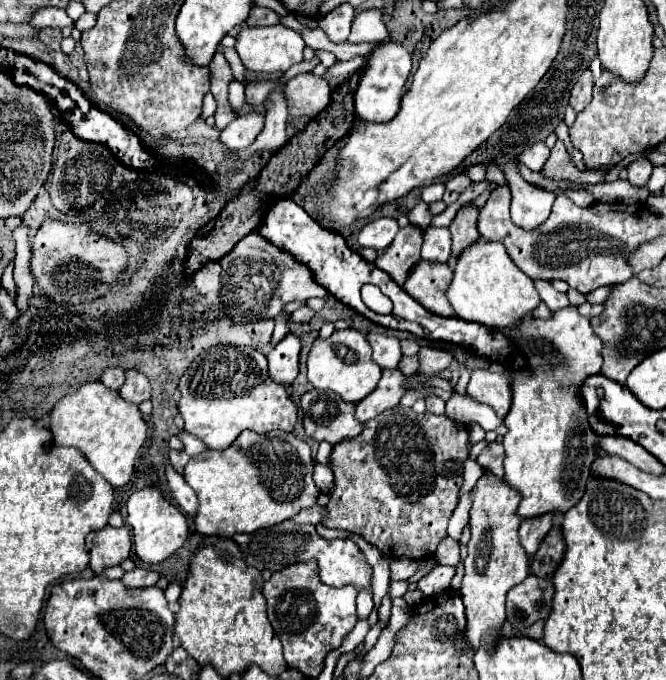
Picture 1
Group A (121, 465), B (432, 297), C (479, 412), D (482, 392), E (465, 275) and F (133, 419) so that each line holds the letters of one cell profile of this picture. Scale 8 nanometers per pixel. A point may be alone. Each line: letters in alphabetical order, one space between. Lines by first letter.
A F
B
C
D
E

